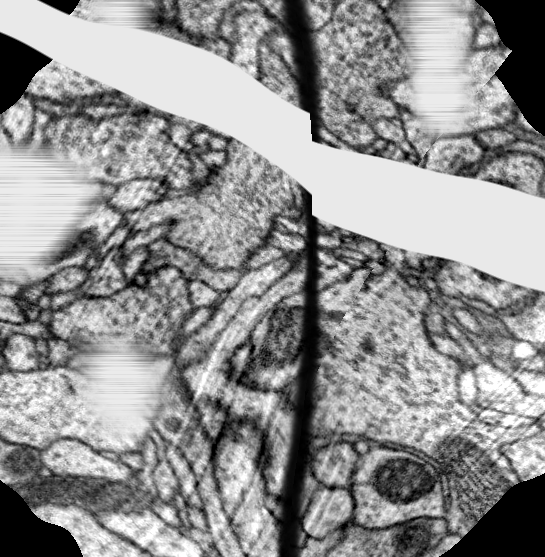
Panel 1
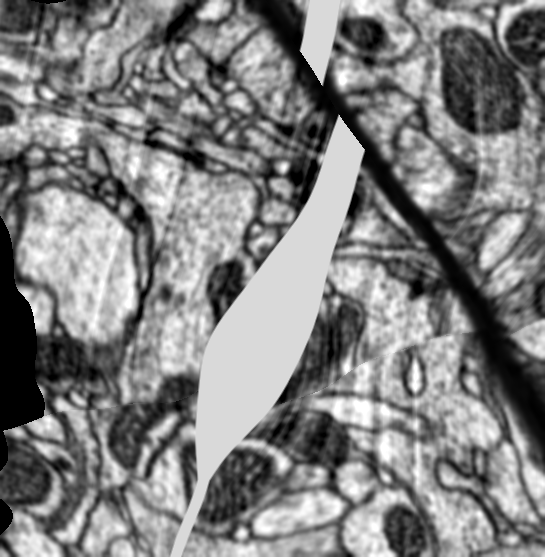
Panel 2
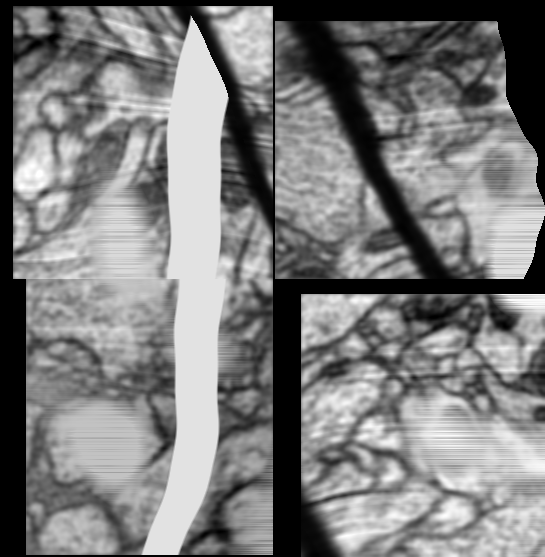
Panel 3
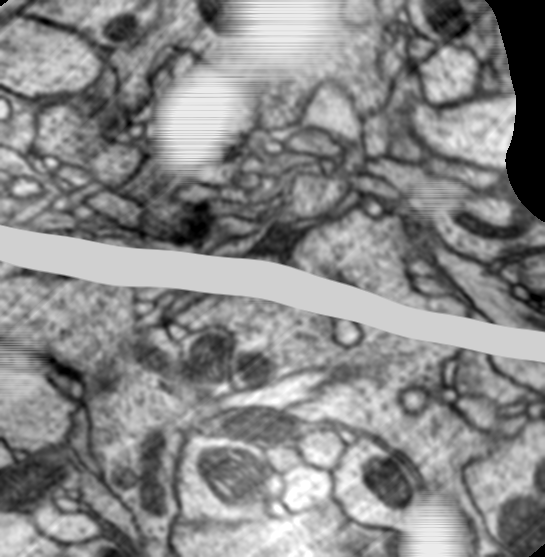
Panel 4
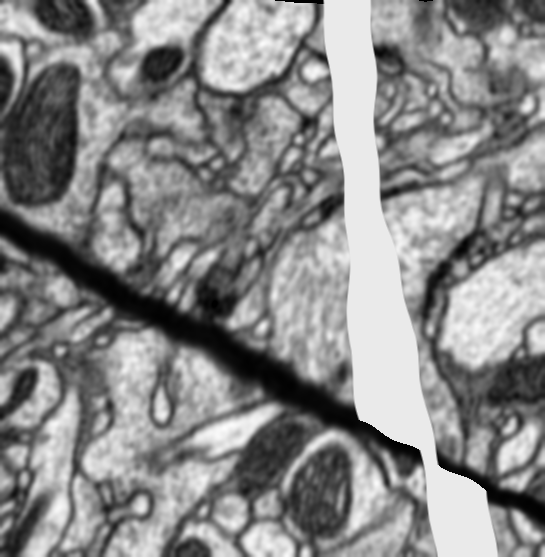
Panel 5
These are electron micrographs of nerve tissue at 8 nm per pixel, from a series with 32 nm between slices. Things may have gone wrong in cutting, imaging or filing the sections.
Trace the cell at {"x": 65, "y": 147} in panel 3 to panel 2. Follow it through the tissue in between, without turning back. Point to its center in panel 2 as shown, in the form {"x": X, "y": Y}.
{"x": 310, "y": 475}

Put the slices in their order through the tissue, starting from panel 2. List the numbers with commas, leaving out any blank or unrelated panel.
2, 5, 4, 1, 3

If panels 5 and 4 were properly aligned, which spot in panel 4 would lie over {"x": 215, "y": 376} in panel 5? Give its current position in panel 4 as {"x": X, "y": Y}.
{"x": 276, "y": 346}

